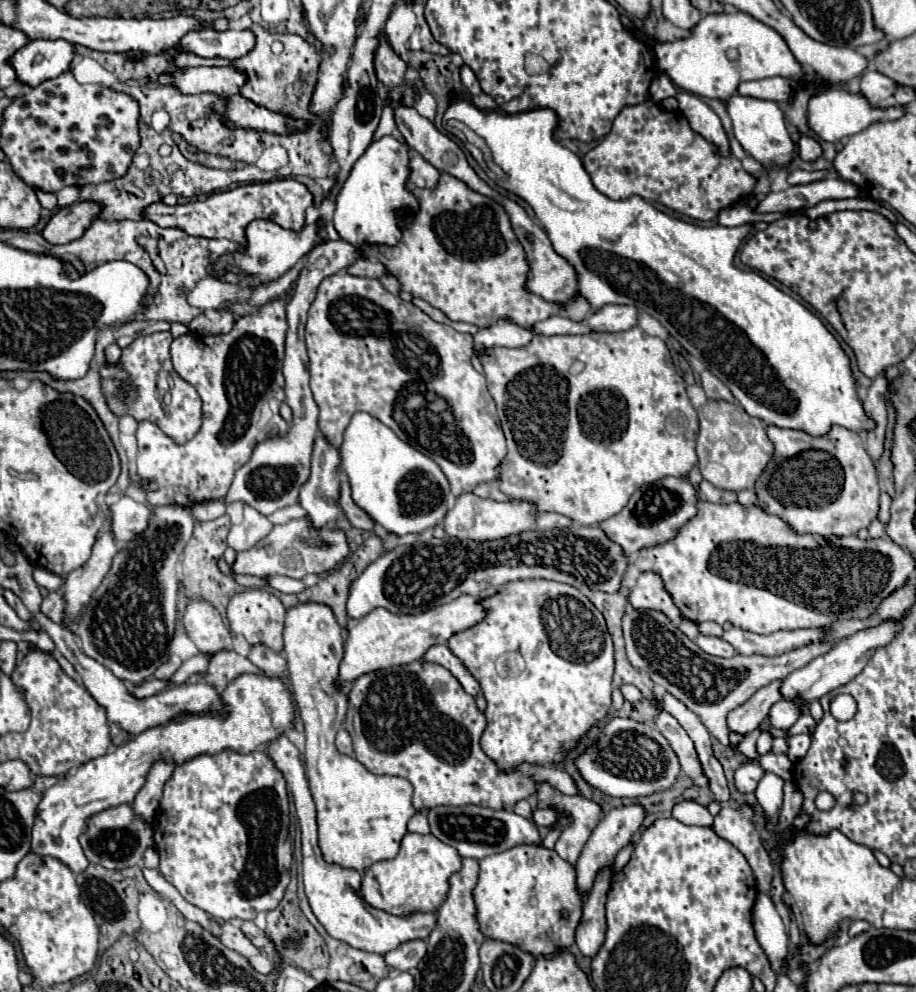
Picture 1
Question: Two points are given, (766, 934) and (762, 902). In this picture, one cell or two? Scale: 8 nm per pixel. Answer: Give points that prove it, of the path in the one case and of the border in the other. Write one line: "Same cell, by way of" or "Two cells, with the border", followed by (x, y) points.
Same cell, by way of (768, 918)

